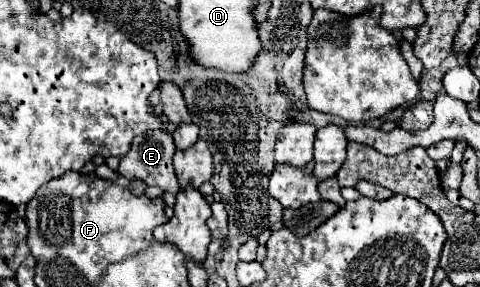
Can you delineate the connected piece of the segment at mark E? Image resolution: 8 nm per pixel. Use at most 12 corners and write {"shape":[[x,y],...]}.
{"shape":[[170,130],[134,138],[116,172],[176,194]]}

